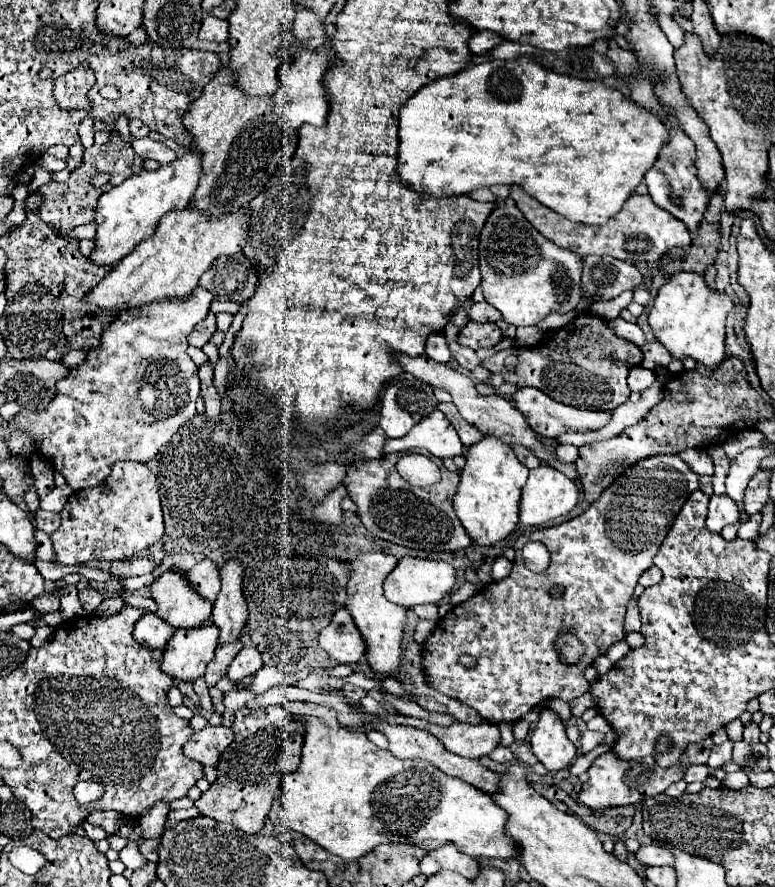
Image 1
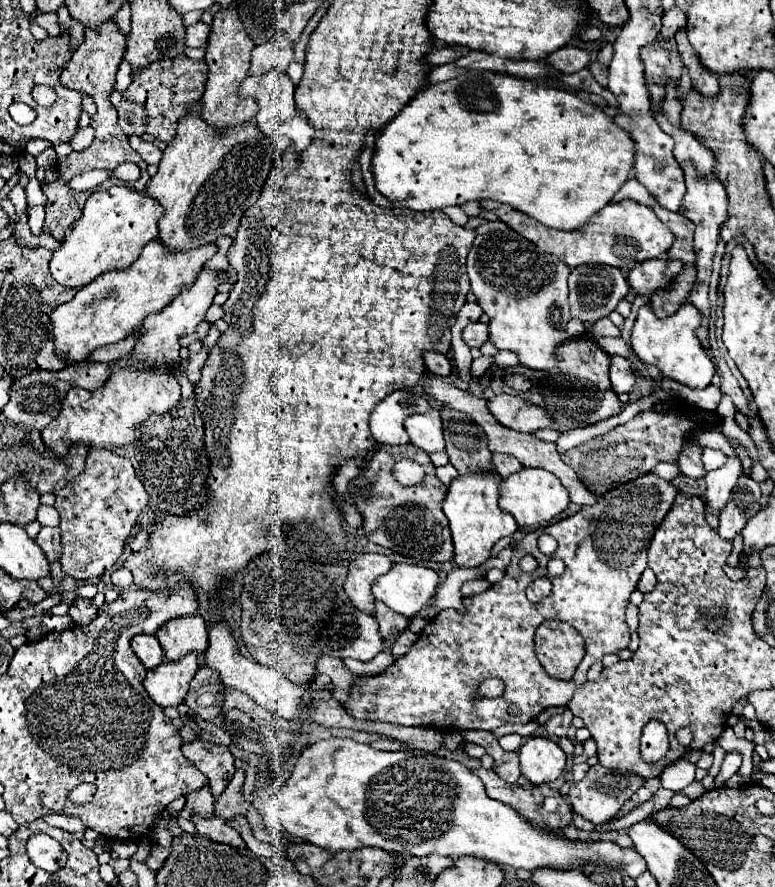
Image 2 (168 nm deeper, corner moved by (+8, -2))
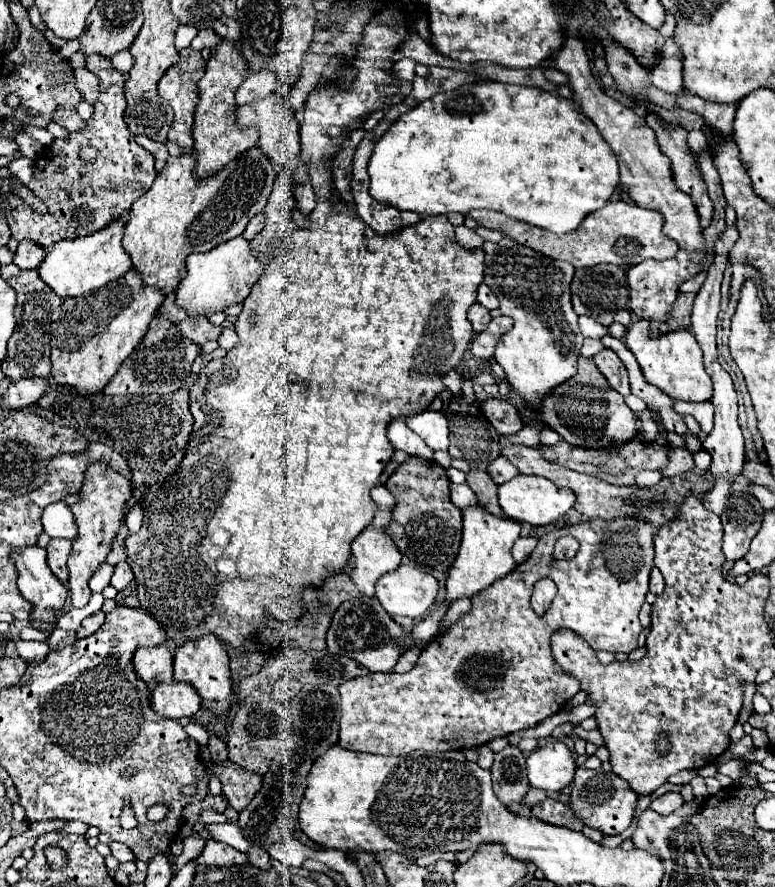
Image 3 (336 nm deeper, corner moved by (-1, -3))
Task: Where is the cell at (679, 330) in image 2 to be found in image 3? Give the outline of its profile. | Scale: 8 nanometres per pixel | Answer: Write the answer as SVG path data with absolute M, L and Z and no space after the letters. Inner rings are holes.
M640 319L640 321L636 321L628 327L626 347L634 353L634 357L640 363L642 373L644 373L648 383L660 387L664 393L668 393L674 399L710 401L710 397L712 397L712 379L706 373L702 349L700 349L700 345L694 339L690 329L670 331L670 333L658 335L658 339L652 339L650 321Z

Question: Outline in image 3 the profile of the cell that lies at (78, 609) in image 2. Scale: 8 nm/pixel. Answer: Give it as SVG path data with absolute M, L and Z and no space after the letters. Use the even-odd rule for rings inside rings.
M100 611L100 613L94 613L94 615L88 615L88 617L82 621L82 627L80 627L80 631L76 633L76 637L82 639L82 637L88 637L88 635L96 633L96 631L102 627L102 623L104 623L104 613L102 613L102 611Z

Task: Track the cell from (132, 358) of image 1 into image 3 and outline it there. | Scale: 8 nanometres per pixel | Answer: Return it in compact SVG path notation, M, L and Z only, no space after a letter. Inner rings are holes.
M234 237L208 253L196 253L186 257L186 277L176 287L176 305L188 313L188 317L212 315L224 311L230 305L242 303L250 293L254 281L260 277L260 263L252 253L250 241Z

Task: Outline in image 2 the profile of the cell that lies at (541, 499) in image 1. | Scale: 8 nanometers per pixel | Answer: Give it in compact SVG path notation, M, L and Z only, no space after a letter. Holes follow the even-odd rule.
M523 468L509 478L503 480L501 484L501 496L499 496L499 506L501 510L513 514L519 526L543 526L549 524L559 512L563 512L569 504L569 494L563 488L563 484L545 470L537 468Z

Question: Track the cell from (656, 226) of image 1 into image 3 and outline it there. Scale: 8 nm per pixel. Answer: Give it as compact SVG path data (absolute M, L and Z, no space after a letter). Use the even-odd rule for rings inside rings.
M608 203L602 209L590 213L590 217L586 217L582 221L582 225L570 233L570 235L554 235L552 231L528 225L524 221L518 221L514 217L508 217L500 211L488 211L488 209L476 209L472 213L468 213L470 217L474 217L480 225L490 227L490 229L498 229L504 235L512 237L514 241L546 255L552 259L562 259L572 263L574 267L594 267L600 263L612 263L612 265L620 265L620 267L634 267L644 259L670 259L678 253L678 245L668 239L662 233L664 227L664 217L662 213L654 211L654 209L642 209L636 207L632 203Z

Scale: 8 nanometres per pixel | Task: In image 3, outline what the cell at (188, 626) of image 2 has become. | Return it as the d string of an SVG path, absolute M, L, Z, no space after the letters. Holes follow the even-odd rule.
M202 635L196 641L186 641L176 647L174 651L174 679L176 681L188 681L202 697L202 705L206 709L212 709L214 713L226 713L234 695L232 695L232 679L230 679L230 661L226 655L226 649L222 647L220 639L216 635Z

